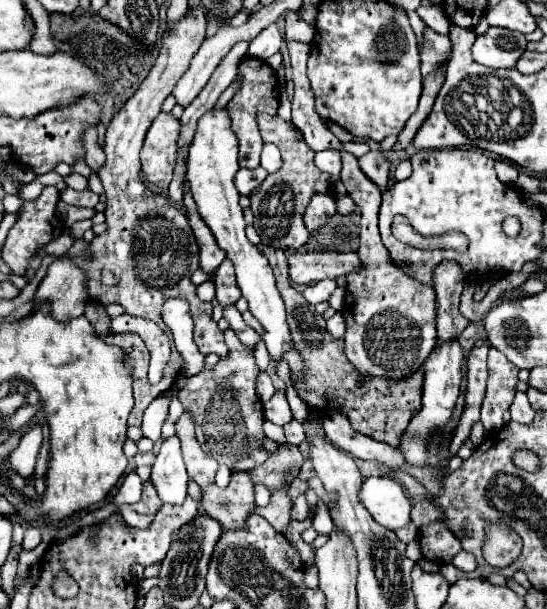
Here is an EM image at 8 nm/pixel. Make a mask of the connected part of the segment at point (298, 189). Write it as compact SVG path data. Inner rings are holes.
M258 114L258 126L264 142L272 142L280 148L284 164L276 174L270 174L256 192L248 196L250 208L254 212L254 228L262 244L280 250L294 250L308 242L310 232L306 230L302 216L314 192L330 192L330 176L314 164L314 152L304 140L296 138L294 130L284 120L270 114Z

